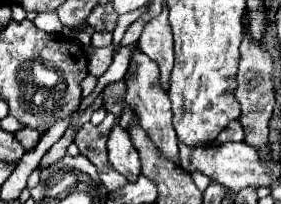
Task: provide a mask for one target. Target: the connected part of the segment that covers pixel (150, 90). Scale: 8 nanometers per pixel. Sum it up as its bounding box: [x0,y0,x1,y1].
[125,46,179,164]

